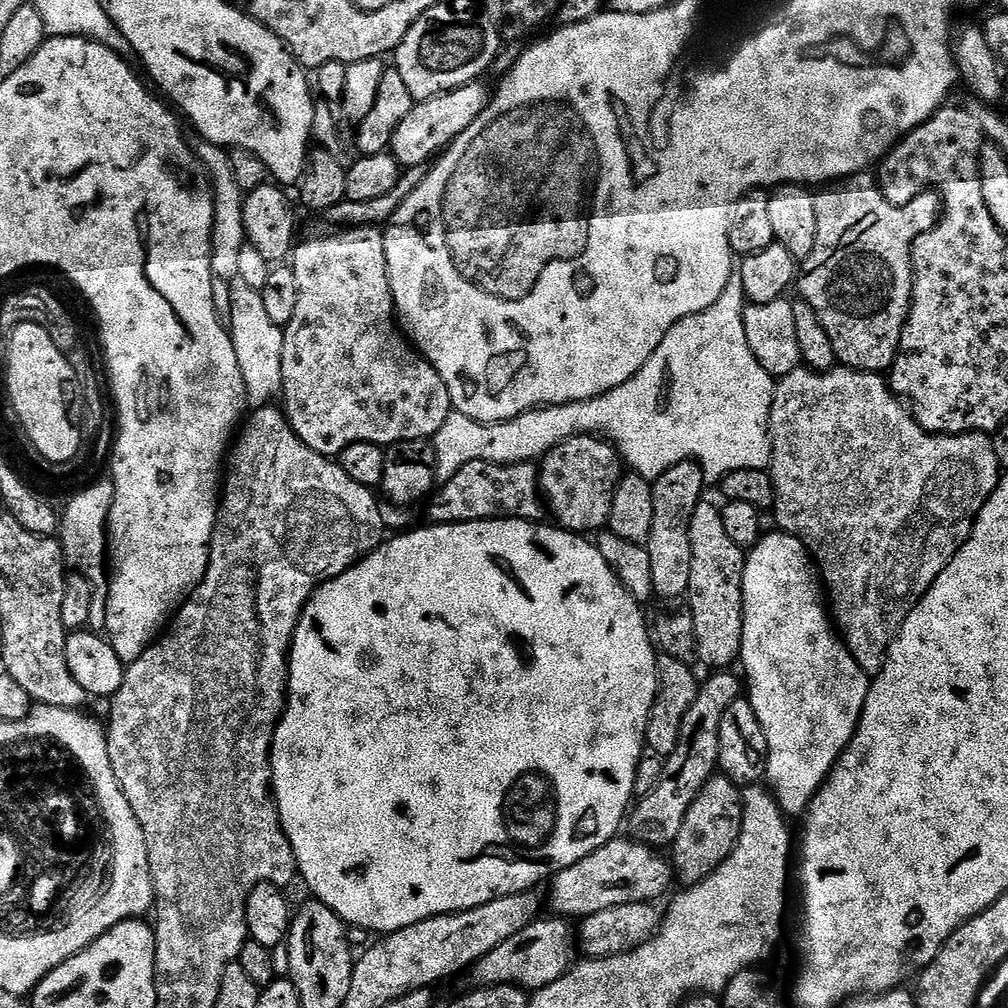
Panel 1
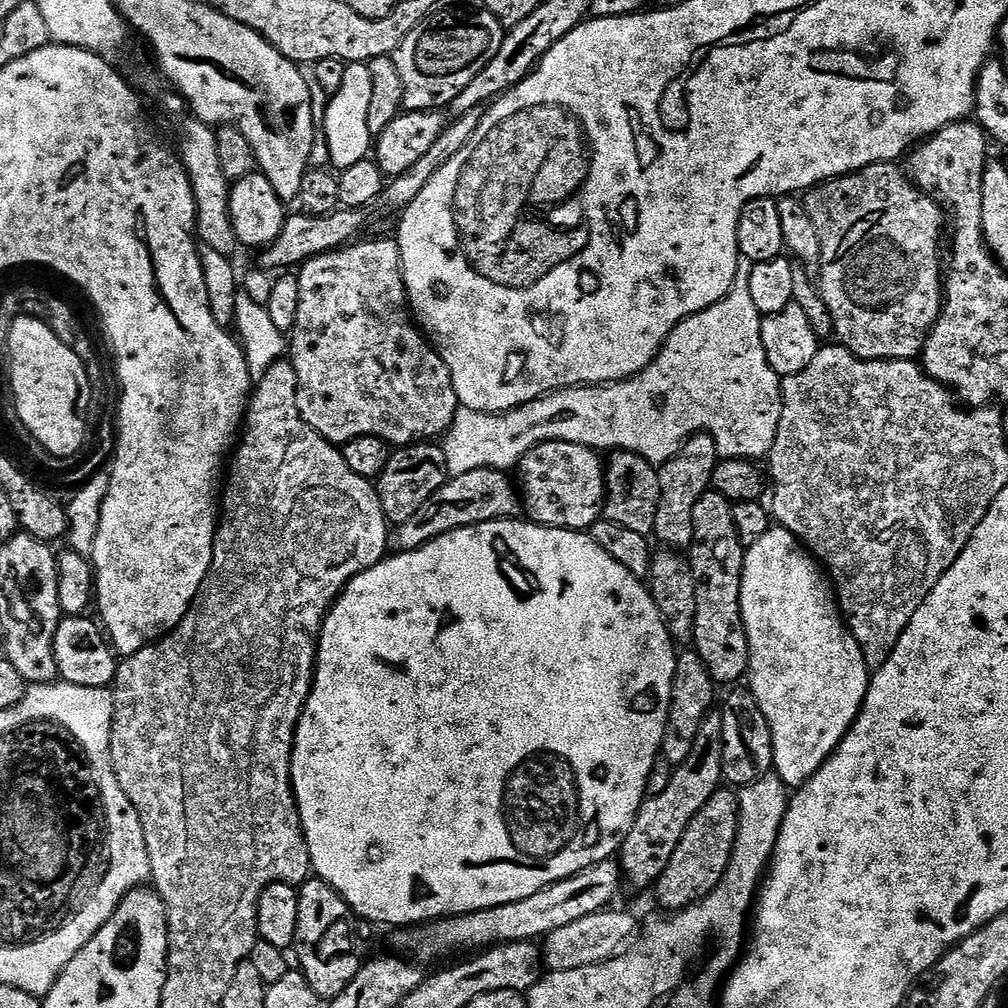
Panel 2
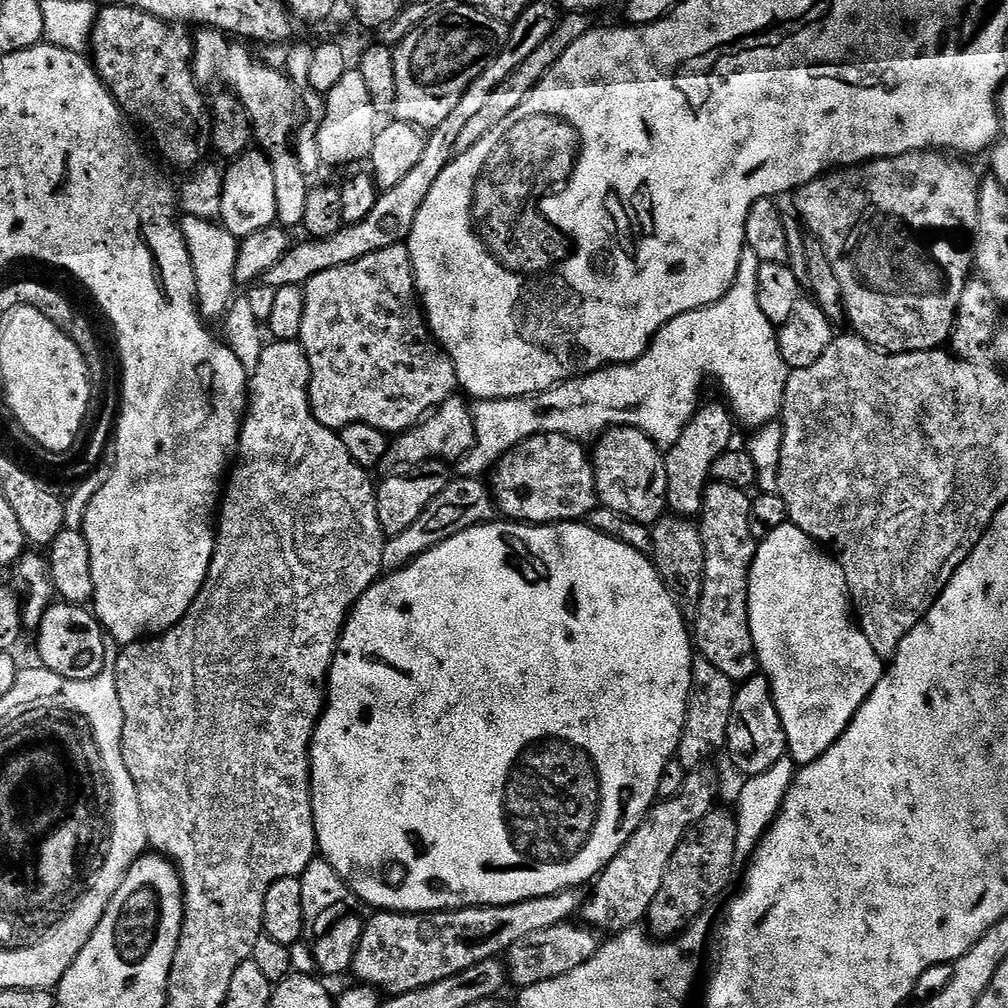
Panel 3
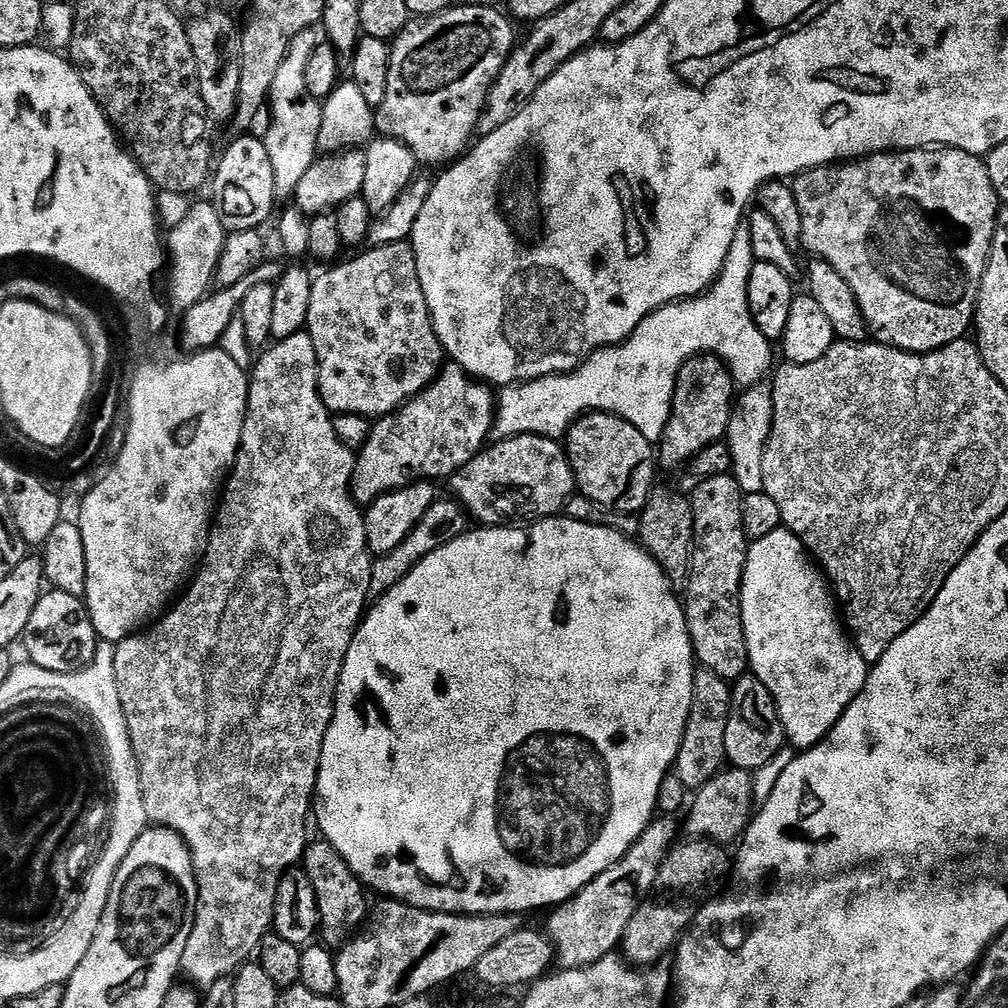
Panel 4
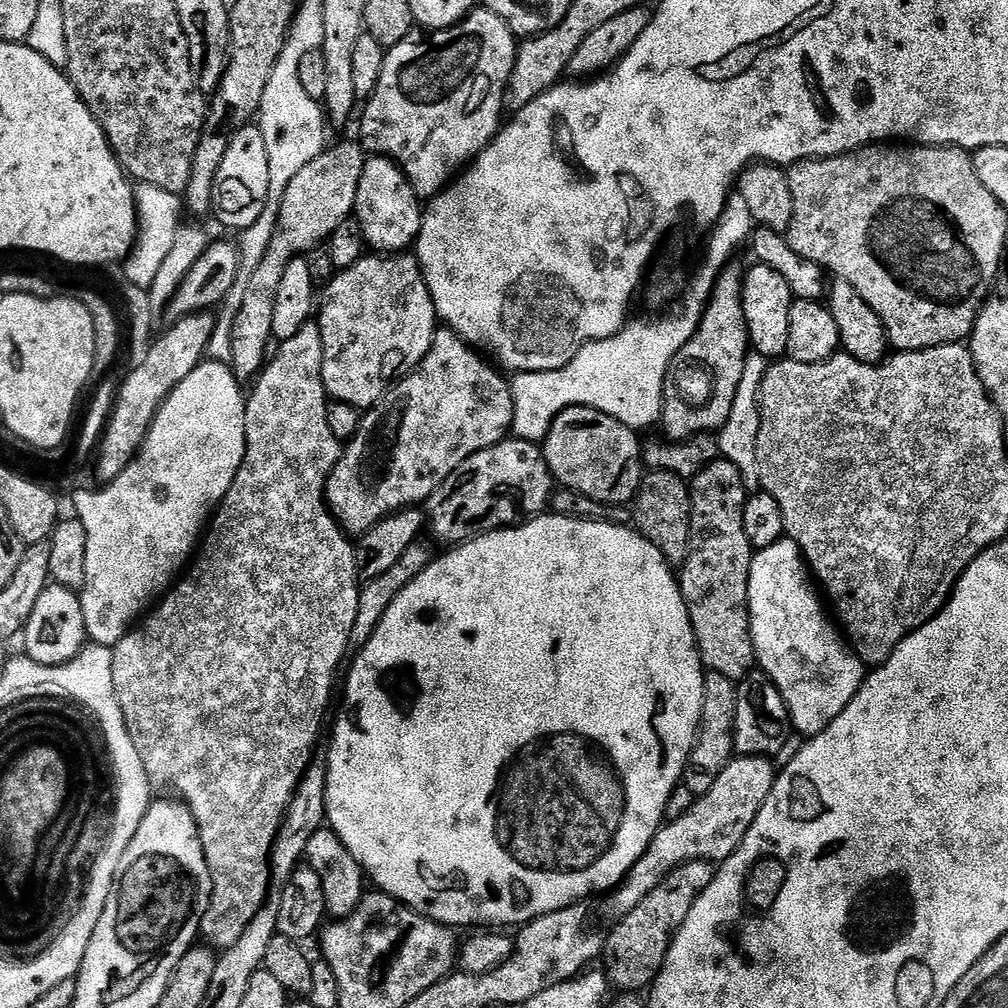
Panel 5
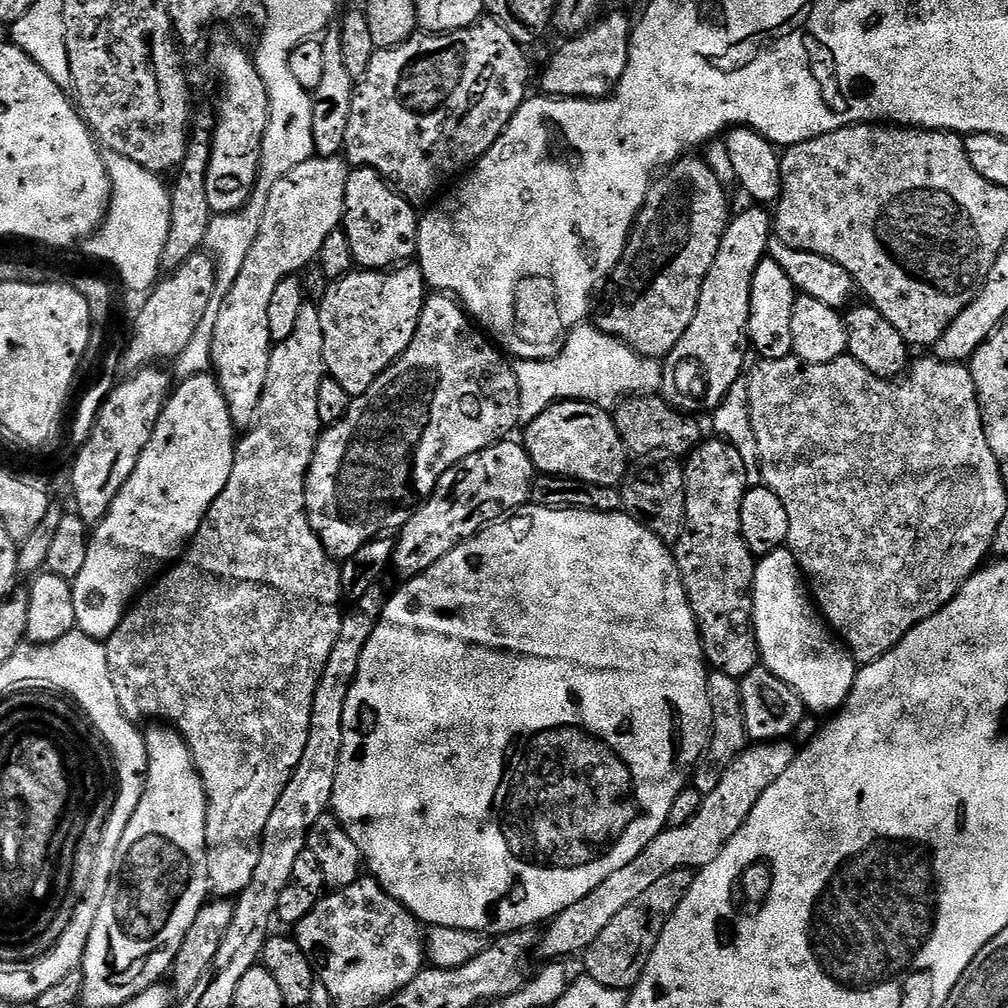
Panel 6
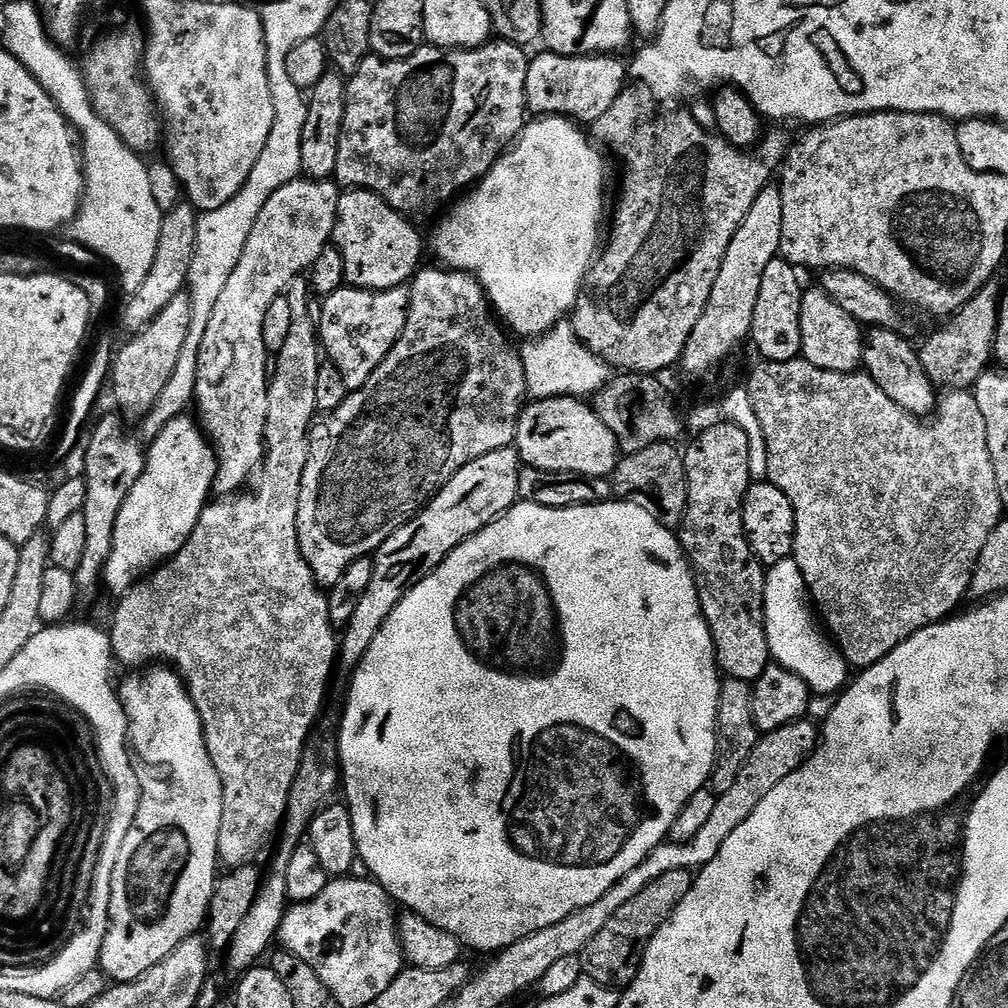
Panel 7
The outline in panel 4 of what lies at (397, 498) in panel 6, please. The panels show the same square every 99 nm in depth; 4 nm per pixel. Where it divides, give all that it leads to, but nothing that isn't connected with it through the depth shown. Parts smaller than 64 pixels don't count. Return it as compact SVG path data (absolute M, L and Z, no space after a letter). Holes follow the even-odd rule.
M445 363L440 369L440 375L423 392L412 397L392 415L373 423L370 438L359 449L356 458L356 469L352 475L352 497L357 504L367 506L374 503L379 496L405 488L415 481L440 482L443 476L455 476L489 443L492 426L496 422L497 403L497 397L489 385L469 376L457 364Z

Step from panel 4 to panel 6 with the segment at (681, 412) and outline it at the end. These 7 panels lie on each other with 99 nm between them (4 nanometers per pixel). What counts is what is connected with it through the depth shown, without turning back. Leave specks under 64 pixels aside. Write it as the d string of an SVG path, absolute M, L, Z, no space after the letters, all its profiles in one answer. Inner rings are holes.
M748 207L752 208L729 219L726 234L722 234L722 246L718 246L718 258L702 282L694 322L690 322L686 334L678 338L678 346L666 357L666 372L672 375L672 388L665 387L662 396L684 414L715 412L742 377L748 352L750 356L748 323L754 270L769 255L774 240L774 216L767 207Z

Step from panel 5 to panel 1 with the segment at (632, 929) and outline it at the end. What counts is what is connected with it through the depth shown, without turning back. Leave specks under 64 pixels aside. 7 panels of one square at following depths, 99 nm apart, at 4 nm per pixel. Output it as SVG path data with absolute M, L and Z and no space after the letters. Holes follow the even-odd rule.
M723 774L713 775L698 794L698 798L690 806L686 814L686 822L682 822L682 830L678 838L670 846L670 863L674 876L681 885L691 886L710 878L730 858L734 846L742 834L742 818L744 817L744 793L741 785Z

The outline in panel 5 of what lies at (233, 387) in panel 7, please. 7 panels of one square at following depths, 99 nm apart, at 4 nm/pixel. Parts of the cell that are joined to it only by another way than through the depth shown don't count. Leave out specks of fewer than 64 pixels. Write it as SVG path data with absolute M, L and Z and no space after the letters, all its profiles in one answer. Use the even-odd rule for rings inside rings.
M359 143L331 148L321 152L314 162L302 166L302 170L294 174L290 186L286 186L284 195L279 197L276 231L272 233L272 240L264 252L264 261L254 270L244 295L239 297L240 309L232 324L230 367L237 377L255 377L266 363L268 344L272 340L274 298L278 294L278 282L282 282L284 267L291 260L311 253L315 244L323 245L328 237L345 227L347 220L344 219L353 215L366 156Z

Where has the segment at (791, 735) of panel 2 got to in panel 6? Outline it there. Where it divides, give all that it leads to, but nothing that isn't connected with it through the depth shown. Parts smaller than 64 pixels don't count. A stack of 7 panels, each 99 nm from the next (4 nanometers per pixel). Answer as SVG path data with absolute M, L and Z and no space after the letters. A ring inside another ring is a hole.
M787 547L774 550L756 565L752 623L763 667L794 689L809 713L832 714L843 708L852 693L858 665L822 619L806 587L796 555Z

